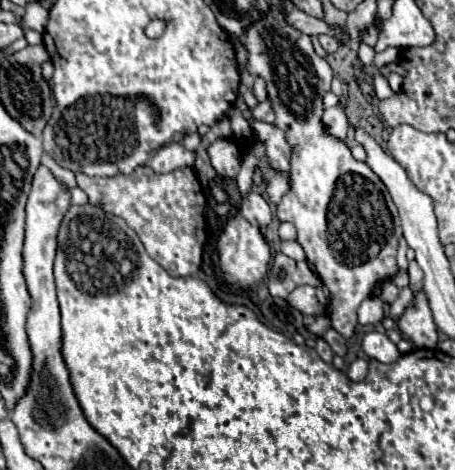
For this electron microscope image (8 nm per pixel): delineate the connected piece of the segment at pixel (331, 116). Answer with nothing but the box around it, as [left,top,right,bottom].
[324,104,348,140]

